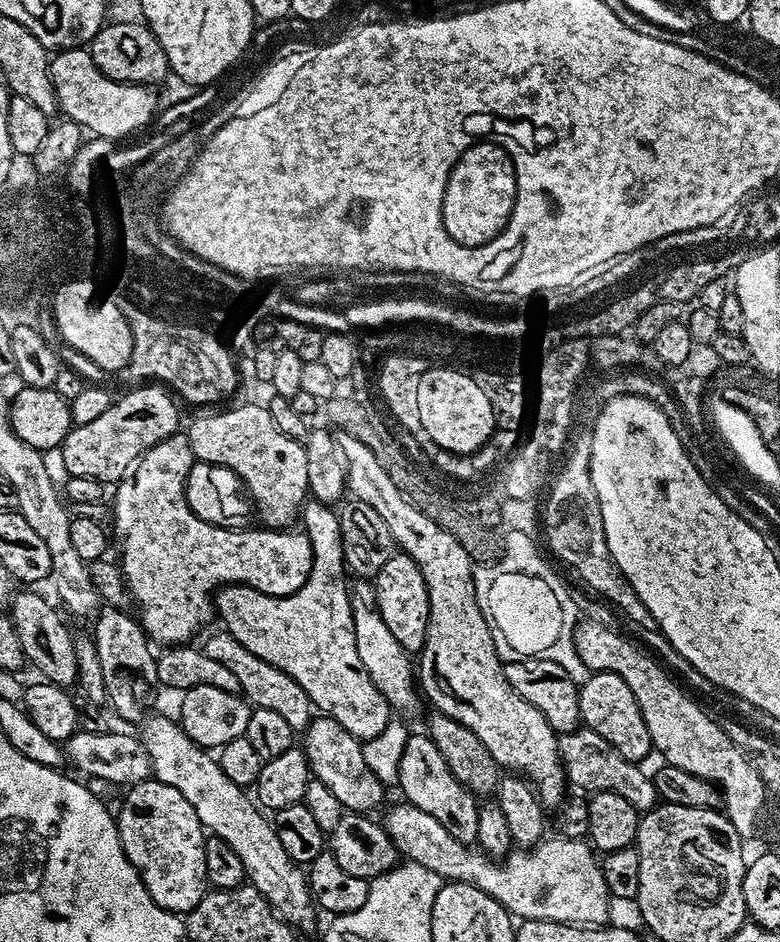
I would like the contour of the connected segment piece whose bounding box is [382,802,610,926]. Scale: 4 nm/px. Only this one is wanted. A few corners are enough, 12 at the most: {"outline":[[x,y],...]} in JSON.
{"outline":[[426,810],[382,817],[405,861],[490,894],[521,921],[607,921],[583,839],[545,838],[501,860]]}

